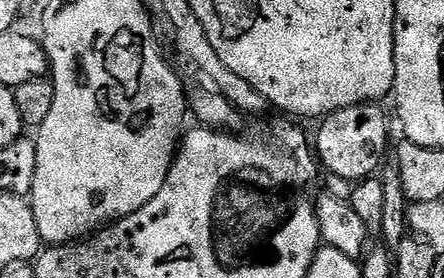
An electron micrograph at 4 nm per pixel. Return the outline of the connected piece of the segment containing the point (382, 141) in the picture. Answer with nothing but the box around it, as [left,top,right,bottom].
[313,103,391,182]

